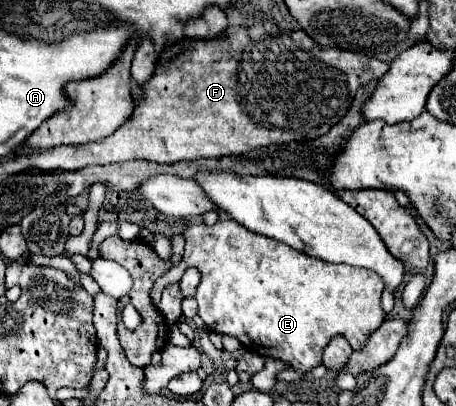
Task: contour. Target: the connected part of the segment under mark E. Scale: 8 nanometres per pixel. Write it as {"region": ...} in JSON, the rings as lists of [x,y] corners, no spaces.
{"region":[[[222,217],[212,227],[206,227],[204,223],[188,225],[184,239],[184,261],[188,267],[196,265],[202,273],[202,281],[196,289],[198,315],[210,331],[236,337],[256,355],[280,359],[298,371],[312,371],[322,363],[322,351],[332,337],[342,335],[352,349],[360,351],[364,349],[368,337],[386,321],[386,313],[380,305],[384,281],[374,271],[344,263],[326,263],[296,251],[286,243],[252,233],[228,217]]]}

